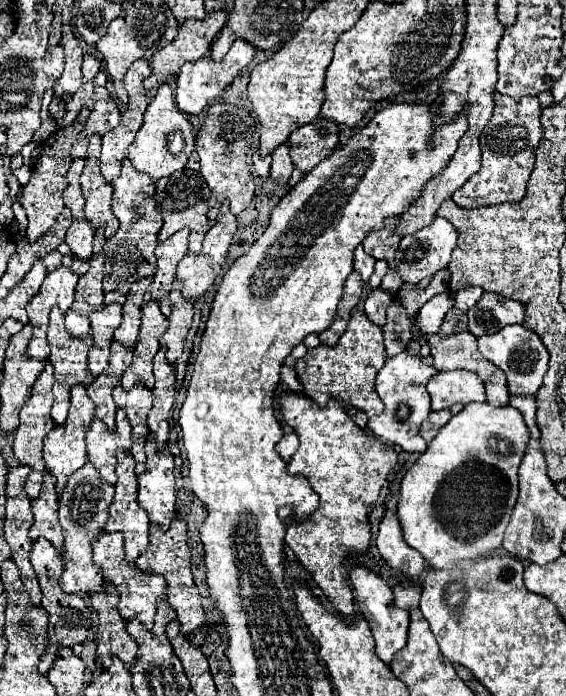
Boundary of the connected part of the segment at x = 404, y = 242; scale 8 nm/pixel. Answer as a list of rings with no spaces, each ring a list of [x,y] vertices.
[[[435,218],[431,226],[425,226],[419,232],[401,238],[401,244],[395,252],[395,272],[401,276],[403,282],[415,286],[423,278],[431,278],[439,270],[447,268],[455,244],[457,244],[457,230],[453,228],[453,224],[447,222],[445,218]]]

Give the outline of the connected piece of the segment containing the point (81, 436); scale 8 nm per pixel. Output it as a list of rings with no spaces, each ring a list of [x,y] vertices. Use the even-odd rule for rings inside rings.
[[[73,386],[71,388],[71,408],[67,422],[63,426],[55,426],[47,436],[45,436],[45,446],[43,446],[43,456],[45,456],[45,470],[57,478],[57,496],[65,490],[67,478],[77,472],[81,466],[87,462],[87,450],[85,450],[85,436],[89,430],[89,424],[95,418],[95,408],[93,402],[89,400],[85,386]]]

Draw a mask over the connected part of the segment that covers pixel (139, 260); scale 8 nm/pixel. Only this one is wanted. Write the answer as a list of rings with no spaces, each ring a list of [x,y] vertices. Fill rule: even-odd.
[[[123,160],[121,174],[113,184],[113,212],[119,218],[119,230],[113,238],[109,238],[103,246],[105,254],[105,264],[103,264],[103,290],[105,292],[121,292],[129,294],[129,288],[133,282],[139,278],[147,278],[155,274],[155,246],[157,242],[157,232],[163,224],[161,214],[157,212],[153,194],[155,194],[155,184],[149,176],[137,172],[129,160]]]

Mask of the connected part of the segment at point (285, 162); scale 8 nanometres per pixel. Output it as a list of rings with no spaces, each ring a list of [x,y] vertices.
[[[281,144],[273,154],[273,164],[271,164],[271,178],[277,184],[287,184],[293,172],[293,162],[289,158],[289,144]]]

